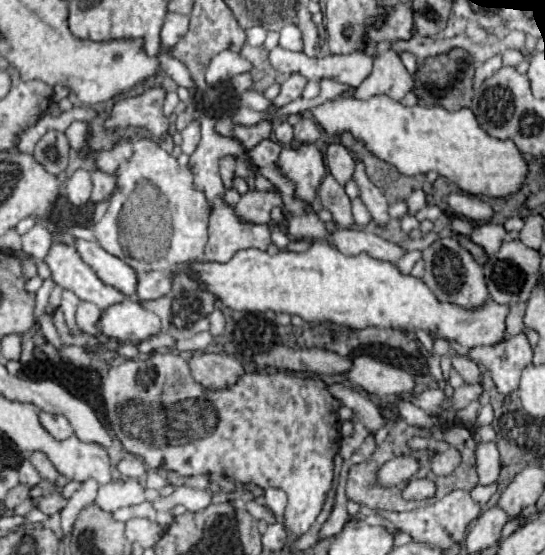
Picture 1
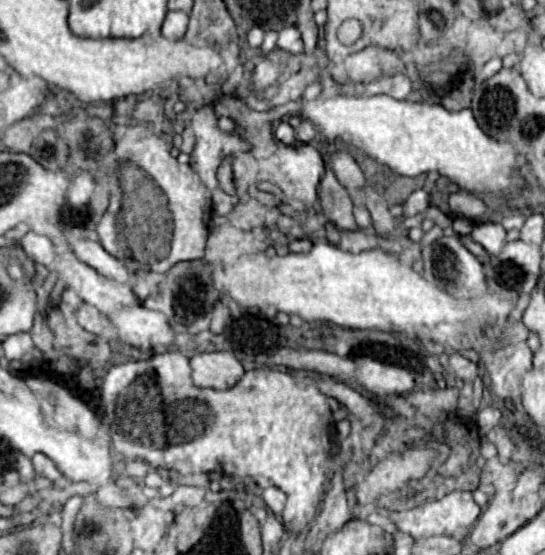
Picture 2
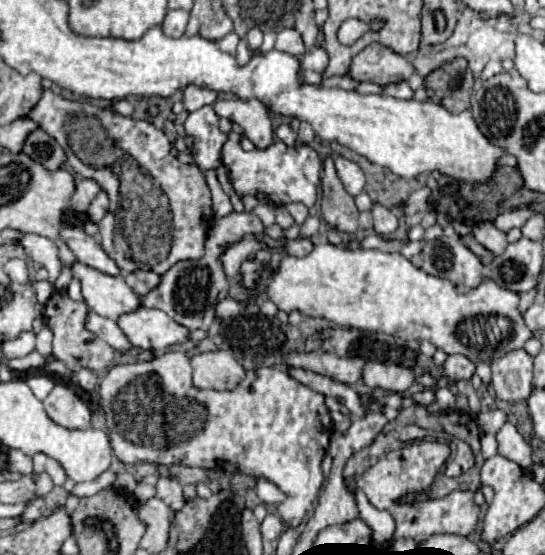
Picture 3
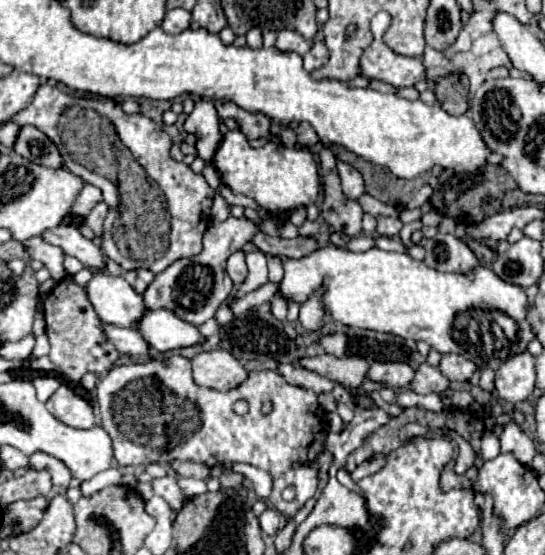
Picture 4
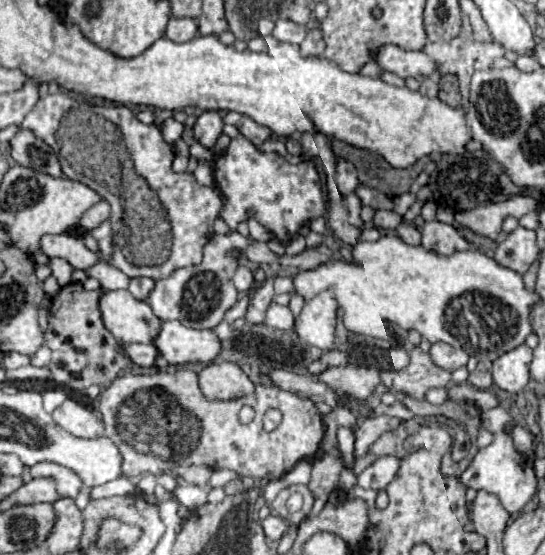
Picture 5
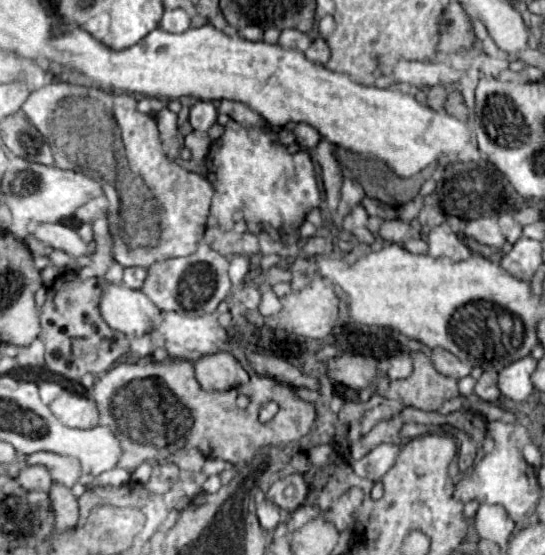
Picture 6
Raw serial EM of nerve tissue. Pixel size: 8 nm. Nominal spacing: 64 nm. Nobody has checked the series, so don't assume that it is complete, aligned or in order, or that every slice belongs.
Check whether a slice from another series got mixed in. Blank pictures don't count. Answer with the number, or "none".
none

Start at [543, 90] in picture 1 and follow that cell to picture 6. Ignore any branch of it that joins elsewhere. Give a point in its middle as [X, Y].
[480, 0]

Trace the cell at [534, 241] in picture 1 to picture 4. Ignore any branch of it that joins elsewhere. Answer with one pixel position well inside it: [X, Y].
[535, 230]

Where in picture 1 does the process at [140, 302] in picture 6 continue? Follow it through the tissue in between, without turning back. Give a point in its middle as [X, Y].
[68, 270]

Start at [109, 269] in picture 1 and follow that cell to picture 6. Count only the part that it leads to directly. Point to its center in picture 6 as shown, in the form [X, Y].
[59, 237]

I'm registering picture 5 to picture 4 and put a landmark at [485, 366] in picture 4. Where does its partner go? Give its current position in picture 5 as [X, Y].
[480, 356]

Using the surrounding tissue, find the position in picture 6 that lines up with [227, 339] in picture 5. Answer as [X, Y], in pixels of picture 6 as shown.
[222, 329]

